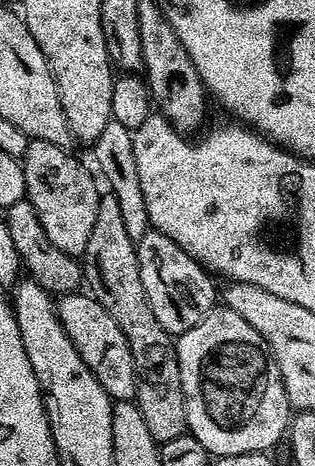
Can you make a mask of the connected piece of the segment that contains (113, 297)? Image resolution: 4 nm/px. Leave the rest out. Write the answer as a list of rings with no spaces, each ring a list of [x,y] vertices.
[[[112,194],[100,195],[97,206],[97,219],[93,221],[93,231],[89,233],[89,242],[81,257],[81,267],[86,291],[94,300],[101,302],[113,318],[117,318],[117,326],[121,326],[121,334],[129,342],[129,350],[135,363],[135,403],[141,410],[141,418],[145,418],[145,426],[149,426],[149,434],[153,434],[156,444],[161,445],[187,432],[187,415],[185,414],[185,398],[181,390],[181,370],[175,353],[175,340],[157,322],[153,310],[149,306],[149,298],[145,298],[145,286],[141,286],[141,270],[137,258],[136,243],[129,238],[125,230],[124,219],[118,200]]]

